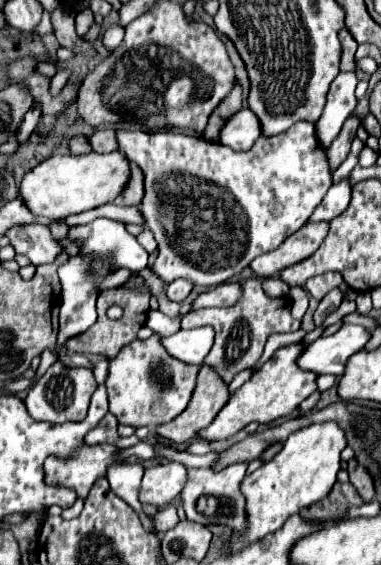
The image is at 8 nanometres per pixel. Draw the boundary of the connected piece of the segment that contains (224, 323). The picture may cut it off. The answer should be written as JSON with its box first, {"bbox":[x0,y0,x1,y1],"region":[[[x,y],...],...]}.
{"bbox":[181,278,301,382],"region":[[[249,278],[245,282],[243,296],[235,306],[191,310],[181,320],[181,328],[205,326],[205,324],[215,328],[215,344],[213,344],[209,356],[205,358],[205,364],[217,368],[217,372],[221,372],[223,380],[227,380],[227,382],[231,382],[237,372],[253,366],[261,358],[265,342],[271,334],[295,332],[301,328],[301,322],[291,316],[289,298],[269,298],[261,288],[261,280],[257,280],[257,278]]]}

